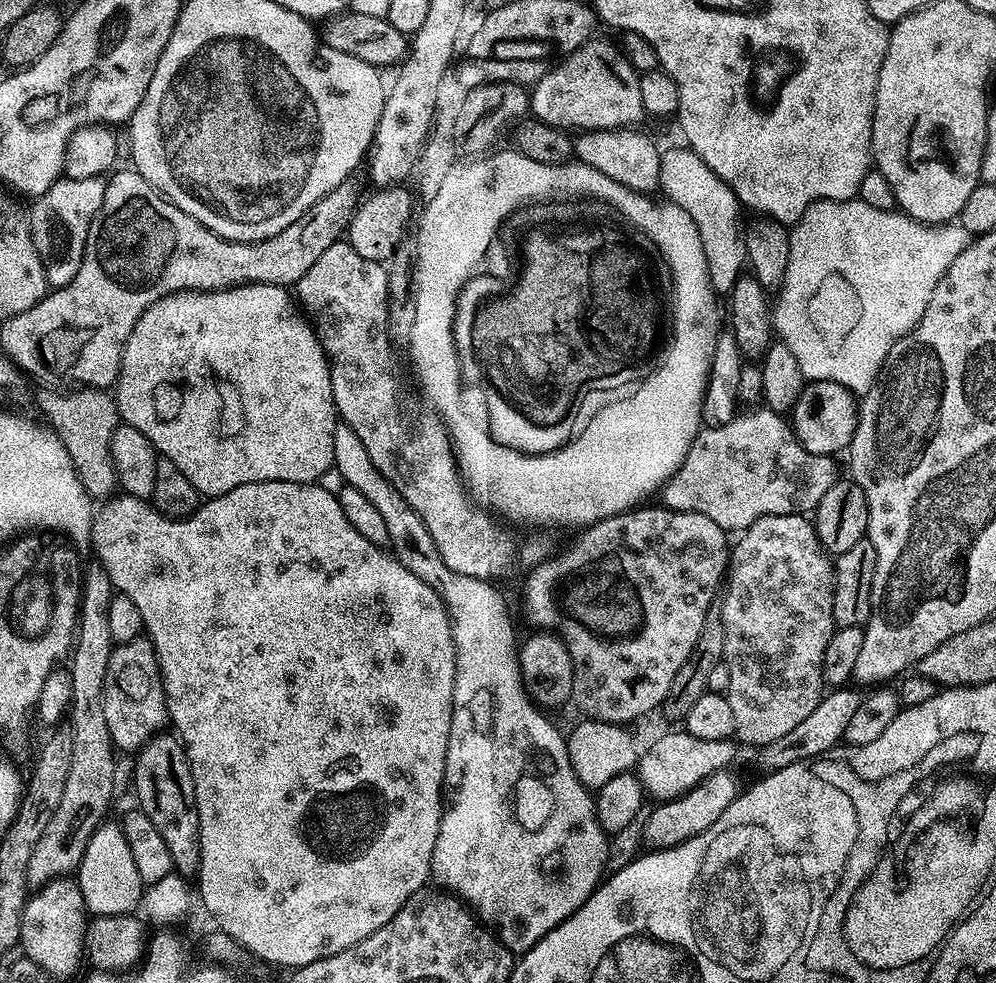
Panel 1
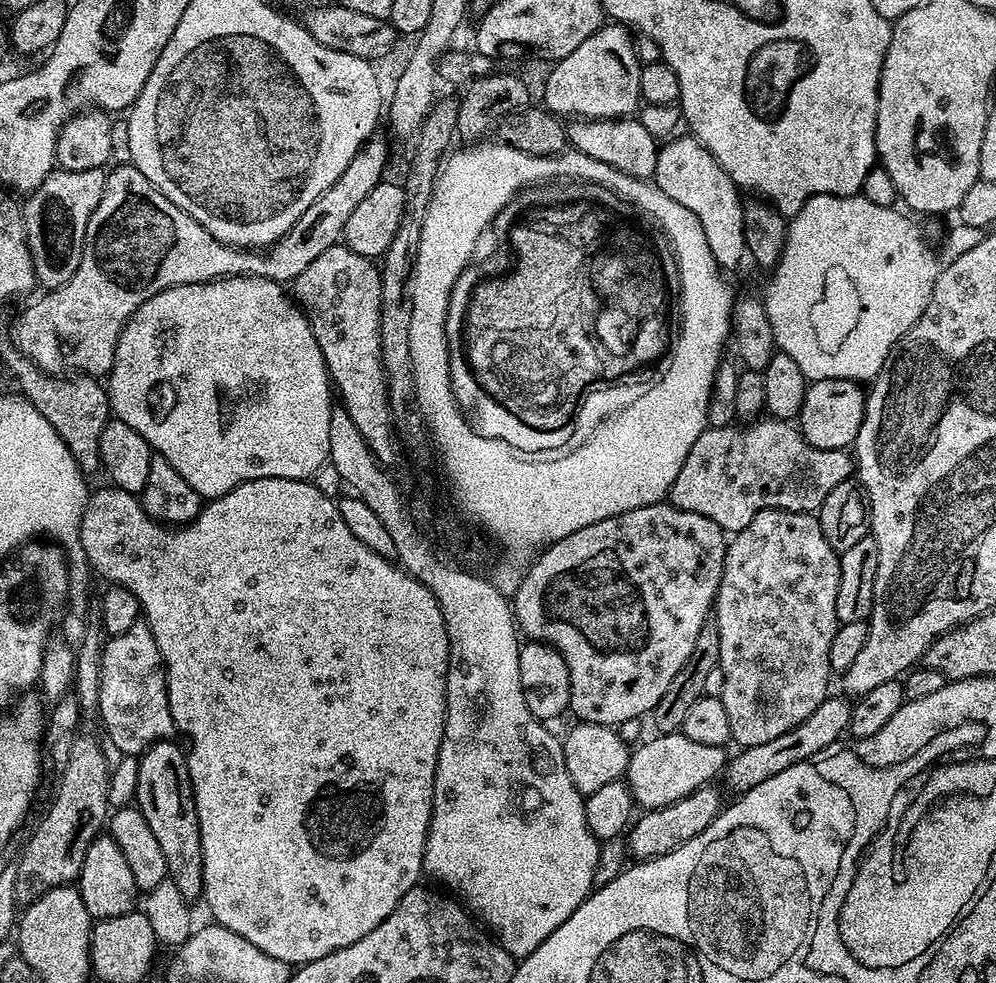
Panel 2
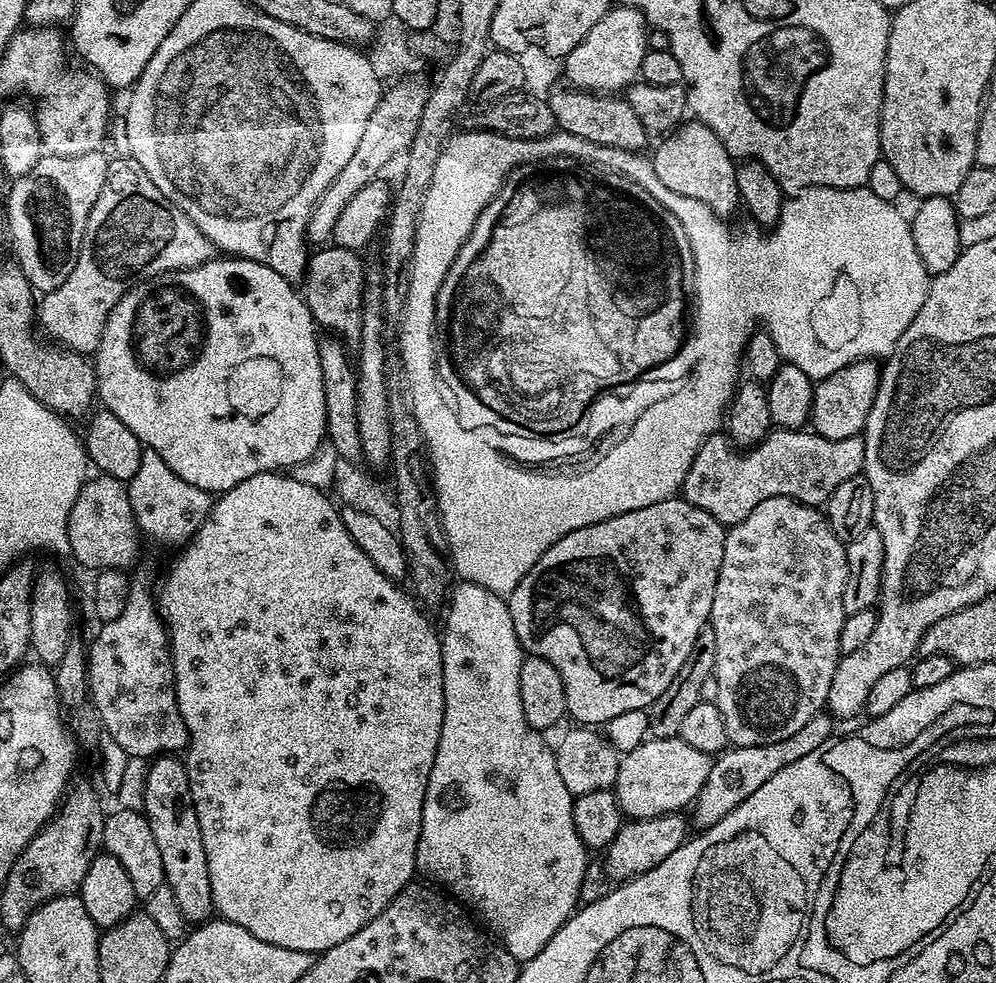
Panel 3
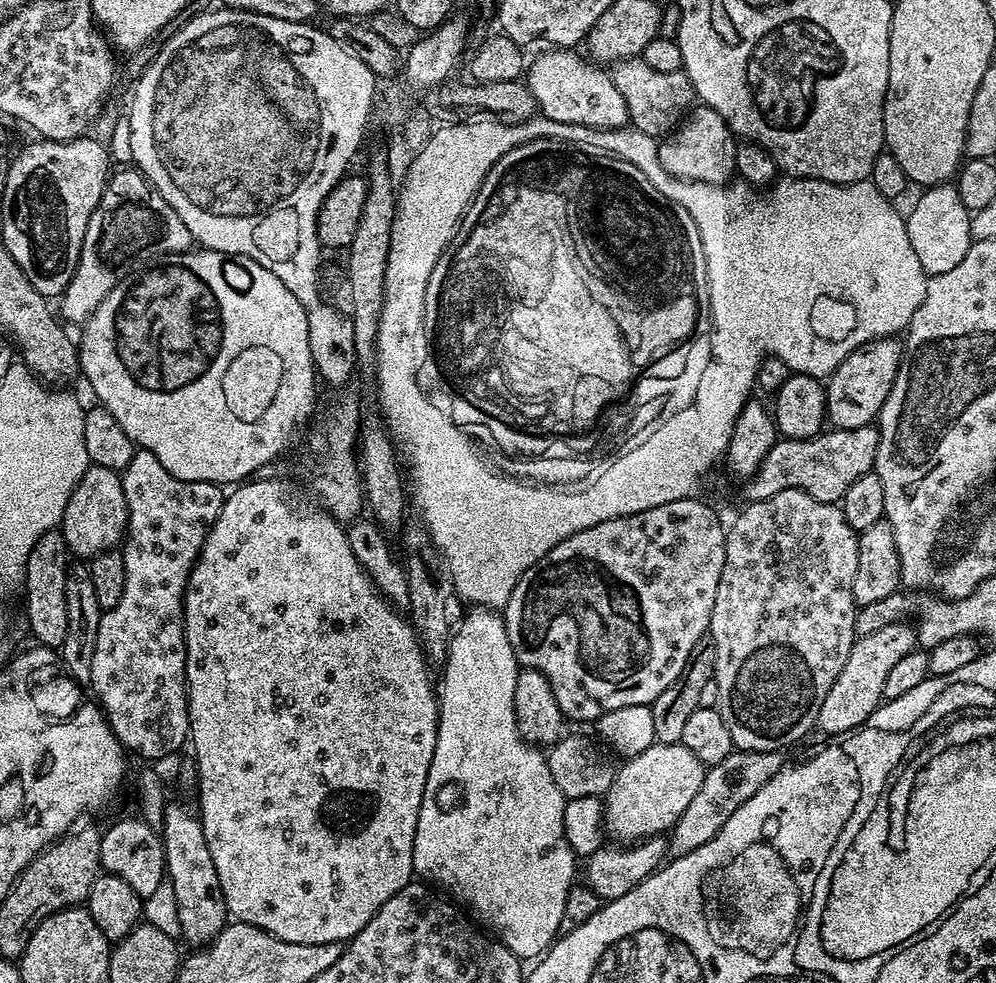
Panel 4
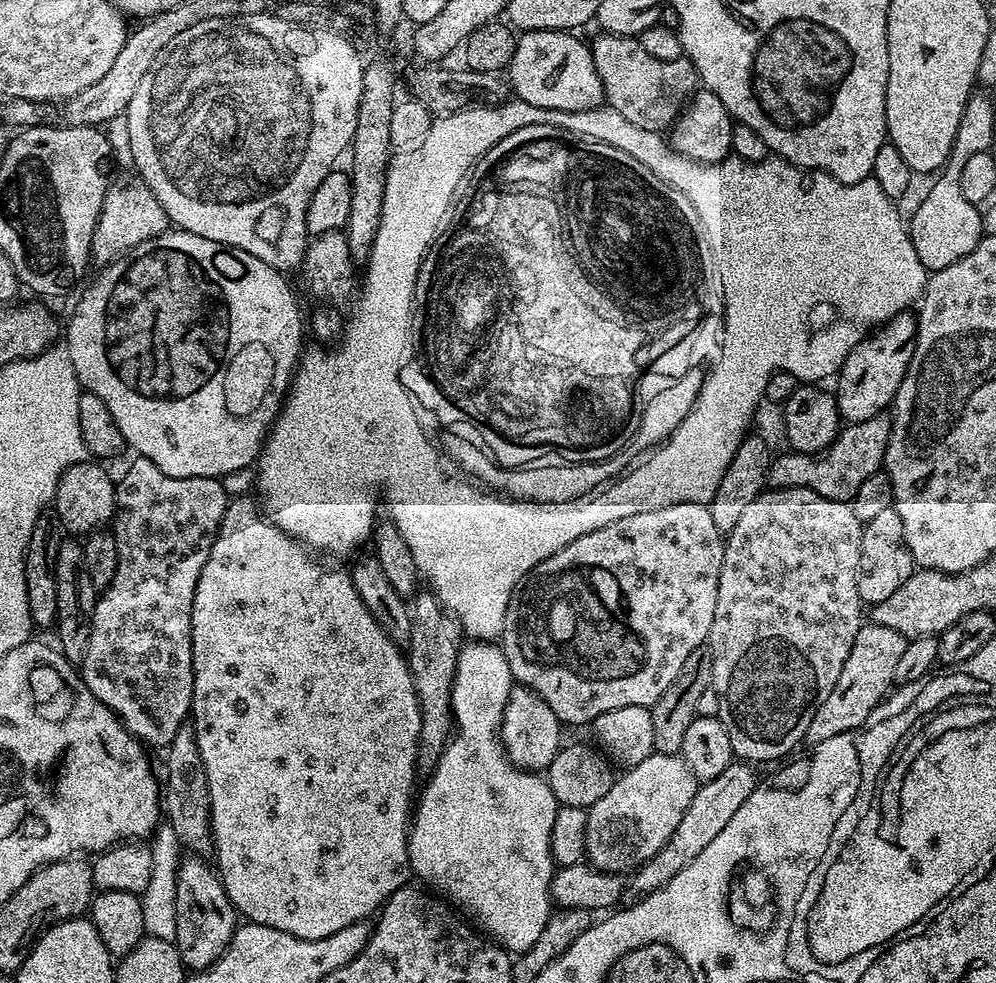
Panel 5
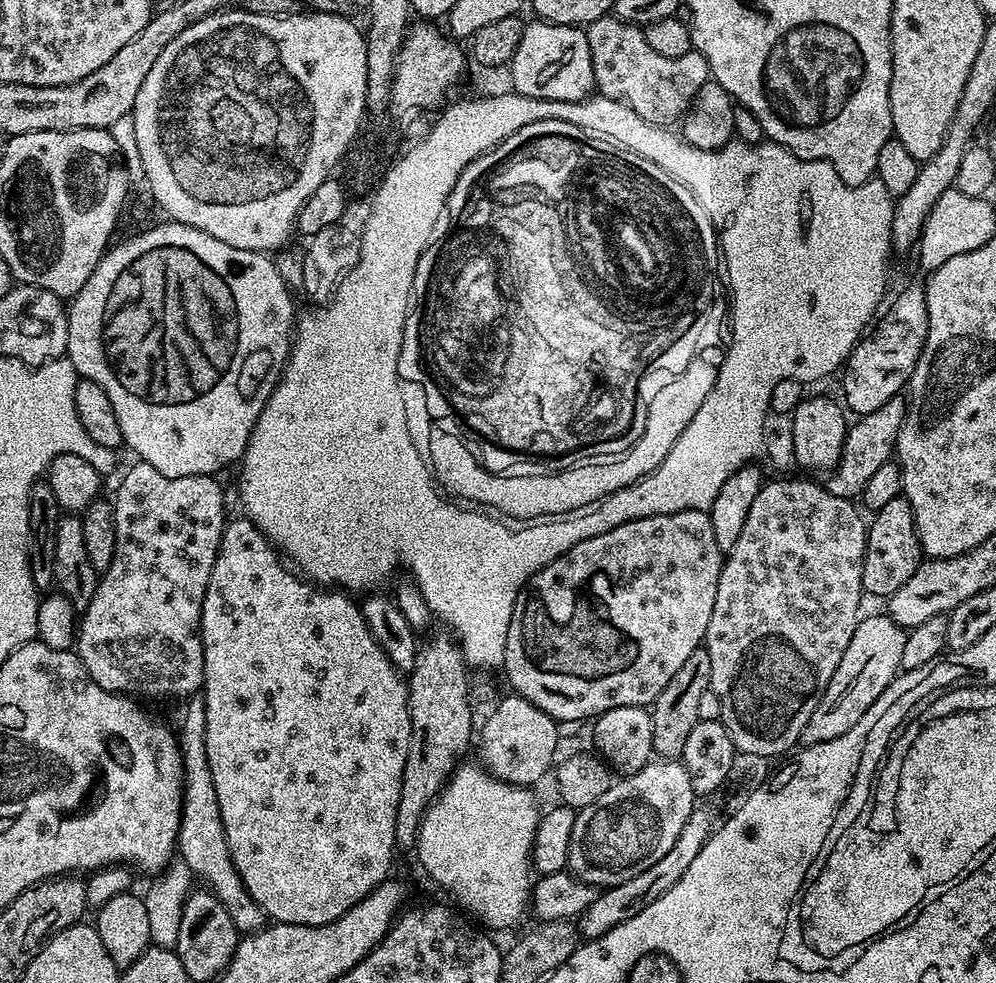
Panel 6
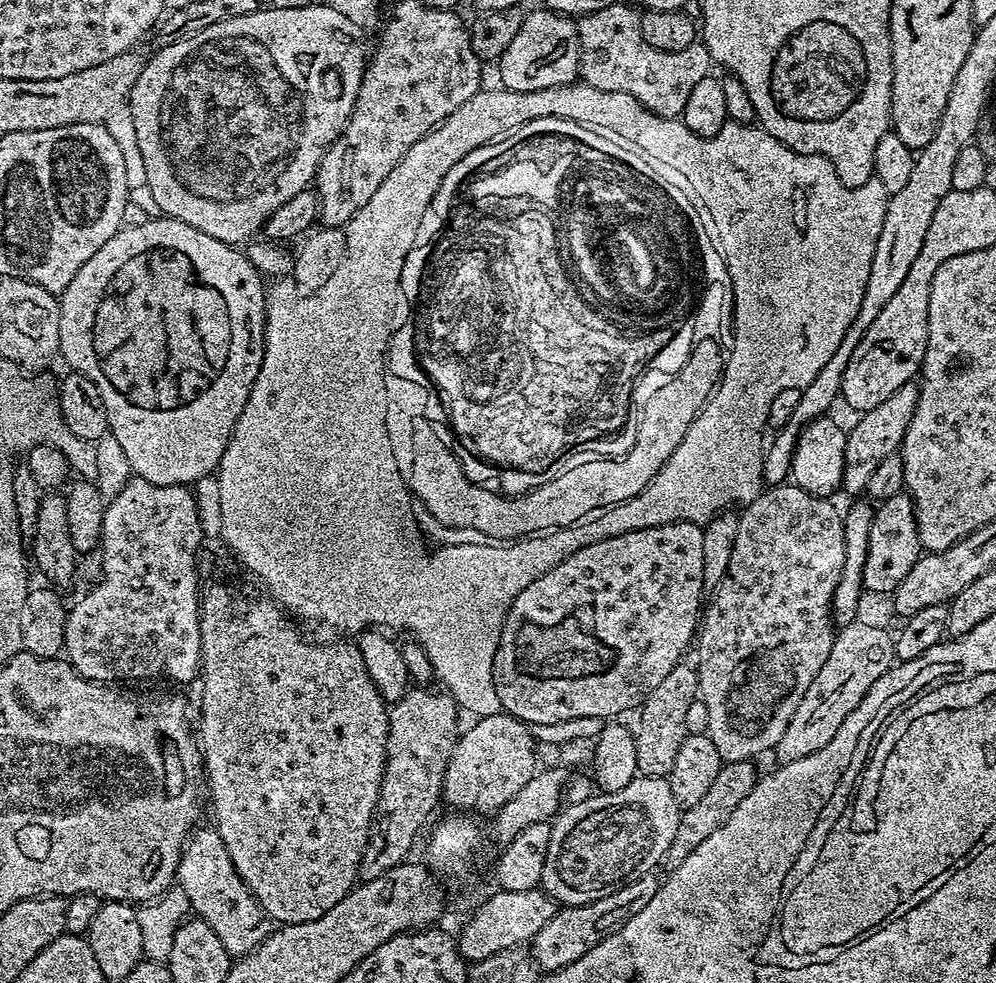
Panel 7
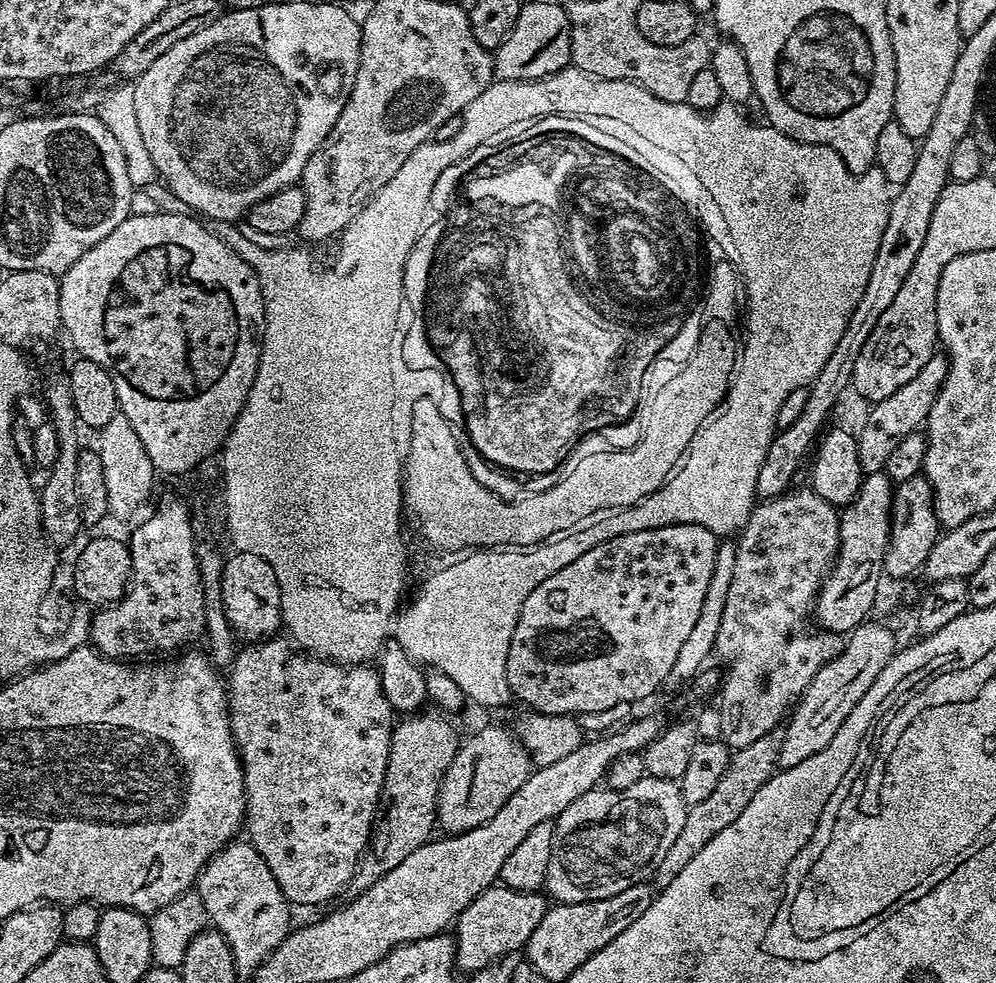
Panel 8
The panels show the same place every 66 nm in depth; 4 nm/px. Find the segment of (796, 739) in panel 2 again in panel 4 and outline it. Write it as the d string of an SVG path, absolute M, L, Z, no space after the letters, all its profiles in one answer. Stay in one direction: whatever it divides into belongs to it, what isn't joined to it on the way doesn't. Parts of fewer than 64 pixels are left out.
M733 750L729 756L722 758L722 762L711 765L705 771L702 786L698 786L698 794L694 794L690 806L682 810L682 818L678 818L678 822L667 837L668 856L672 858L685 856L690 854L690 850L698 850L698 846L706 846L706 842L710 842L710 838L714 838L714 834L718 834L718 830L726 826L726 818L730 818L730 814L734 814L734 810L738 810L738 806L742 806L746 798L754 798L754 794L758 794L758 790L767 780L774 778L774 774L778 774L786 767L784 756L783 751Z

